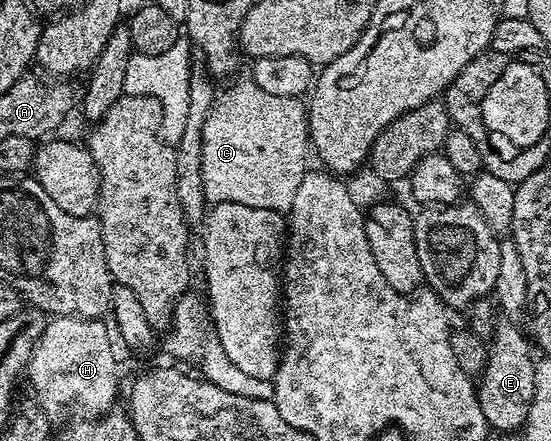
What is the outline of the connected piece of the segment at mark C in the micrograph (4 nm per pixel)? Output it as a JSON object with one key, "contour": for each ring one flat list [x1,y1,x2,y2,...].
{"contour":[[252,81,237,83,216,96,216,102,203,123,202,183,205,198,213,205,239,203,288,213,295,201,295,189,299,189,299,181,303,181,307,170,305,154,310,151,307,107,300,98,275,97]]}

